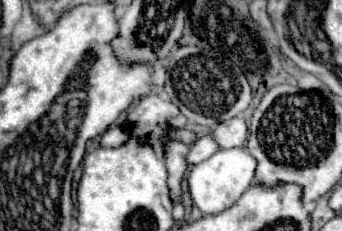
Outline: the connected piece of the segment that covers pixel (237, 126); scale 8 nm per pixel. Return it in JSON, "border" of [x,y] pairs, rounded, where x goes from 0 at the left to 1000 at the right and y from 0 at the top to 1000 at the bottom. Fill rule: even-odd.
{"border":[[[690,502],[667,528],[649,528],[643,545],[632,545],[626,563],[626,597],[643,623],[643,641],[690,641],[690,632],[713,632],[719,597],[725,597],[725,554],[708,502]]]}

